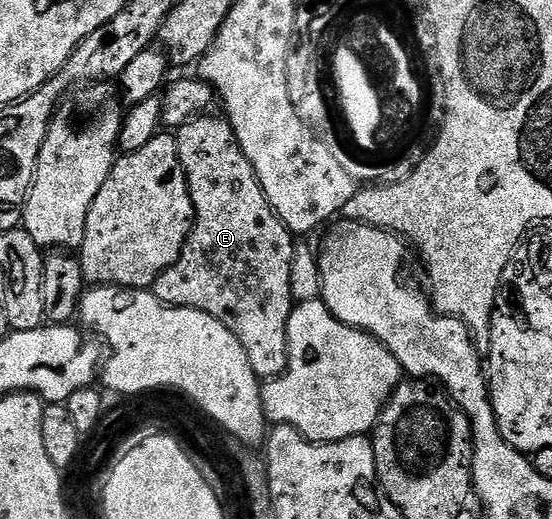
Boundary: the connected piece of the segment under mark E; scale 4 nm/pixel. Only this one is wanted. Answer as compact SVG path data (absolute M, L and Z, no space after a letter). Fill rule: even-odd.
M202 115L195 118L194 121L188 121L182 129L176 130L179 163L185 172L187 187L193 204L193 230L189 233L189 238L179 255L179 259L171 267L167 267L167 271L163 271L159 275L159 279L155 279L151 291L161 300L162 305L172 305L174 309L198 309L215 319L219 319L219 323L223 323L223 327L227 327L227 331L231 331L231 335L235 335L235 339L239 339L239 343L243 343L243 351L247 351L247 359L251 359L251 367L255 371L255 375L259 379L272 379L281 376L289 365L287 323L295 304L291 295L291 267L293 266L295 237L294 234L290 233L289 228L281 222L279 215L275 215L275 211L255 175L251 163L247 159L247 155L243 155L243 147L239 147L235 131L230 127L228 120L221 115L213 116Z

